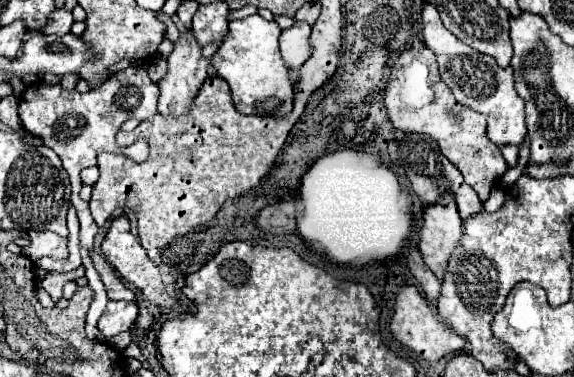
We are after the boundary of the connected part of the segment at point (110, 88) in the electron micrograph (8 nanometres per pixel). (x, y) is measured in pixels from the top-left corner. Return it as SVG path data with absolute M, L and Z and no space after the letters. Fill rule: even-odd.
M129 66L127 70L113 74L103 84L99 84L97 88L93 88L85 94L81 94L77 90L63 90L61 84L53 86L47 82L35 82L35 84L29 84L19 98L19 118L21 118L23 128L27 132L31 132L33 136L41 138L45 142L45 146L55 150L55 154L61 158L61 162L71 178L71 188L73 188L71 204L75 206L79 222L81 222L79 238L81 238L83 266L87 268L85 276L89 280L91 290L95 290L95 300L93 300L93 306L89 308L87 320L85 320L85 332L87 332L89 340L105 342L103 334L97 328L97 320L103 314L109 298L107 298L105 286L99 278L99 272L95 270L93 260L91 260L97 224L91 216L89 203L79 198L79 190L81 190L79 172L87 166L93 166L93 156L97 156L99 152L115 152L117 150L115 134L119 132L121 124L127 118L147 120L153 114L157 114L157 98L159 98L159 88L155 82L151 82L151 78L147 76L143 66Z

